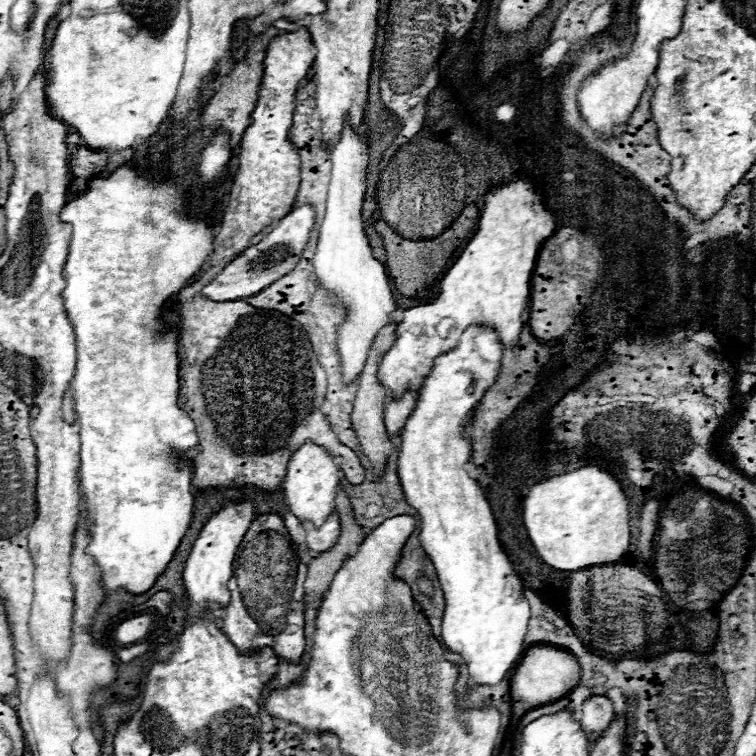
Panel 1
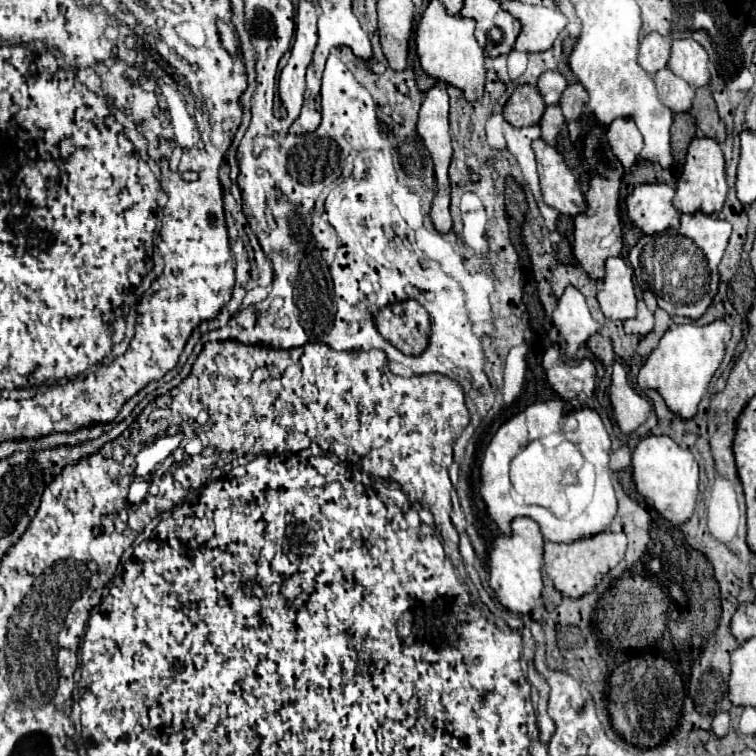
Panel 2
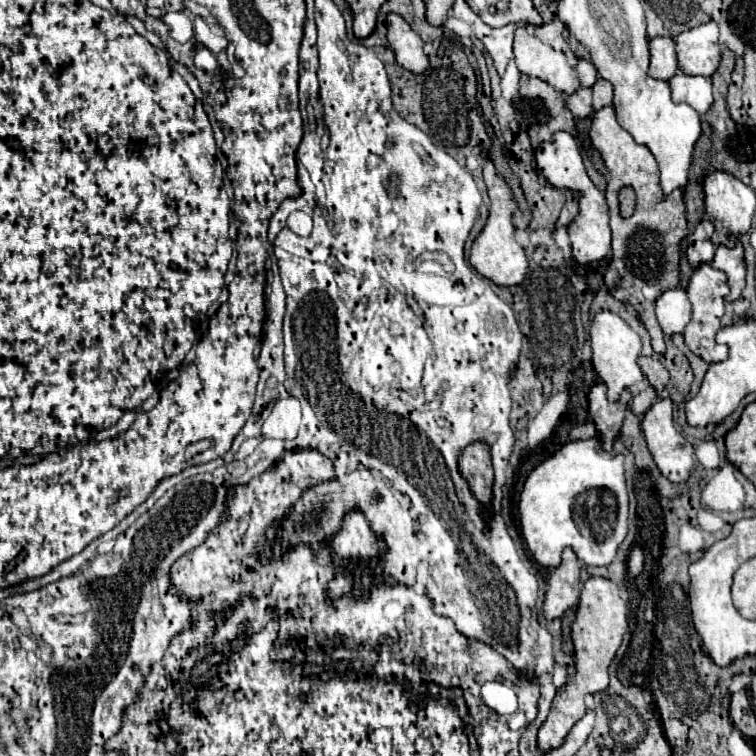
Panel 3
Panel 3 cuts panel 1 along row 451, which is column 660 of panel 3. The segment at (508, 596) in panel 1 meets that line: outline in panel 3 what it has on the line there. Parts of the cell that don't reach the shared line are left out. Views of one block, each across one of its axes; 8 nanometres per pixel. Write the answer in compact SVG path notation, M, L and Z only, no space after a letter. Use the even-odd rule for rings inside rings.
M664 398L664 400L658 400L658 402L652 404L652 408L642 418L642 430L644 430L648 448L650 448L652 456L654 456L654 462L660 468L660 472L670 482L686 482L688 476L694 470L694 448L692 448L690 442L686 442L686 438L674 426L672 400L670 398Z

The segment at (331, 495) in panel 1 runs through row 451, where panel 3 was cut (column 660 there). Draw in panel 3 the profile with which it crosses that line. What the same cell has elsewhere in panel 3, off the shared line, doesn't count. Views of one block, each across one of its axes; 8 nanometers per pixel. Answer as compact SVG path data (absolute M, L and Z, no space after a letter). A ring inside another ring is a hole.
M682 286L664 292L656 300L656 316L666 336L684 332L686 324L692 320L692 304Z

